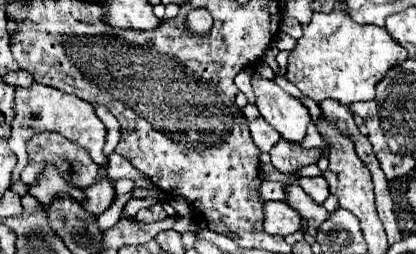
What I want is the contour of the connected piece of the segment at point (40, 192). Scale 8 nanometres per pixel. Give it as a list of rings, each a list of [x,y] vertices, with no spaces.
[[[52,165],[44,169],[44,175],[40,175],[38,183],[34,183],[34,185],[28,187],[28,193],[30,193],[32,197],[36,197],[36,199],[38,199],[40,203],[44,203],[44,205],[50,205],[56,195],[70,195],[70,197],[76,199],[76,201],[82,201],[82,199],[84,199],[82,189],[66,183],[66,181],[58,175],[58,169],[52,167]]]

